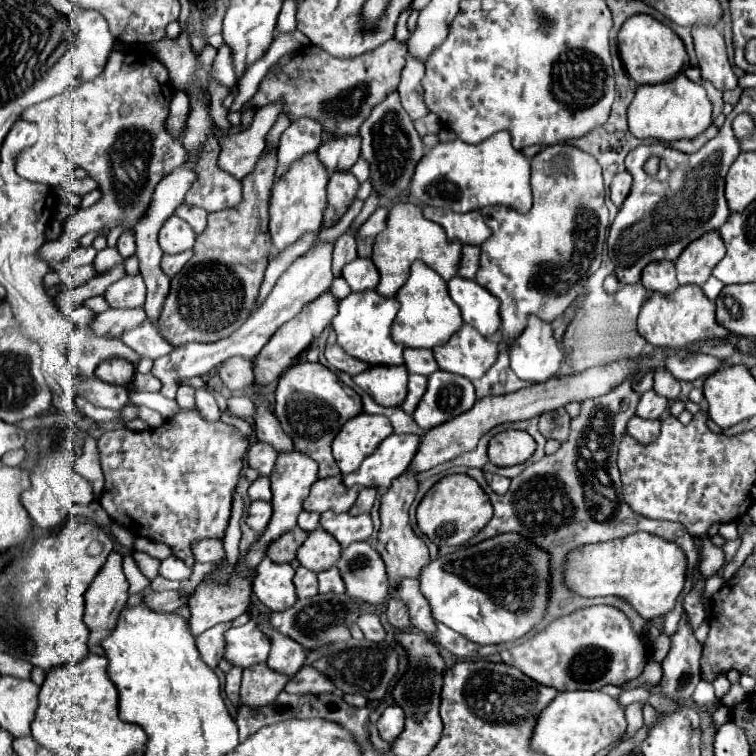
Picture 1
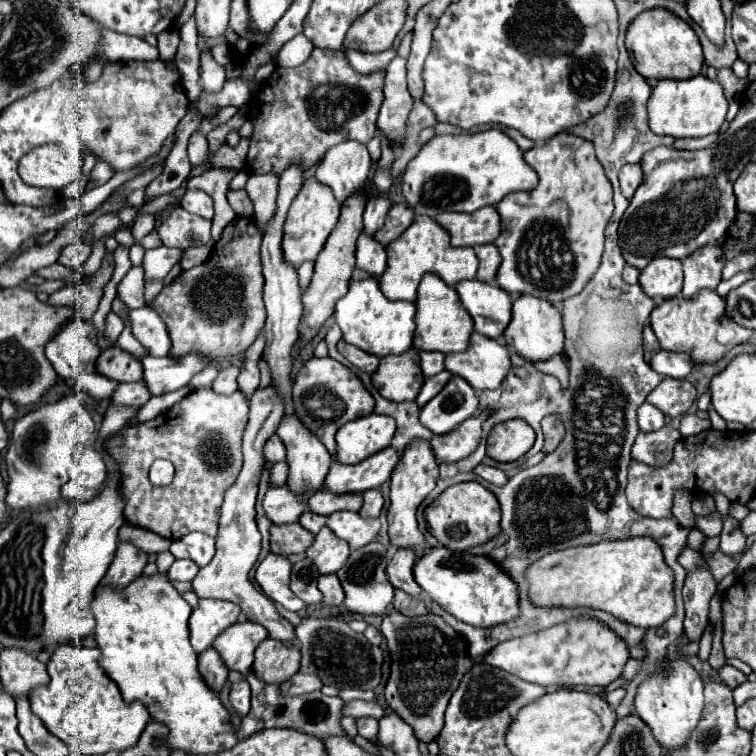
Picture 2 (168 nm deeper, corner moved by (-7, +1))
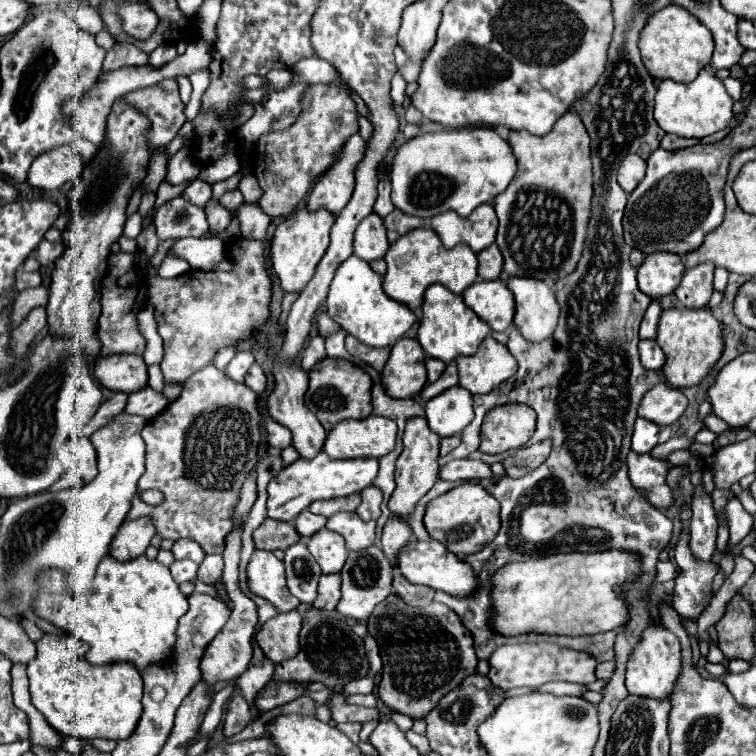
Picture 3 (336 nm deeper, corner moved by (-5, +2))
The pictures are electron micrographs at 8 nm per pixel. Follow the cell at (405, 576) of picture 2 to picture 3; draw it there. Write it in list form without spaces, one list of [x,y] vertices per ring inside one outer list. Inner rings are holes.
[[[391,516],[389,522],[385,524],[385,528],[383,528],[383,552],[389,558],[393,568],[395,568],[399,552],[403,550],[403,546],[407,546],[411,536],[413,536],[411,528],[403,518]]]

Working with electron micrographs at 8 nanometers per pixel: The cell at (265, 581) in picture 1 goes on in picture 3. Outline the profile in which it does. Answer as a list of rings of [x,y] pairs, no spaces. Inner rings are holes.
[[[255,550],[247,568],[247,576],[251,592],[271,600],[279,612],[291,612],[299,606],[299,600],[287,592],[283,562],[277,560],[273,552]]]

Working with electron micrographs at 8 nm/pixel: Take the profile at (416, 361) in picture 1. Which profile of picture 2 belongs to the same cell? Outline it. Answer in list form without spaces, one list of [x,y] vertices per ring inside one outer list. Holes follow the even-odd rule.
[[[421,351],[419,357],[421,357],[421,369],[423,369],[425,377],[433,377],[433,375],[437,375],[445,369],[445,365],[443,365],[445,355],[443,353],[425,353],[425,351]]]

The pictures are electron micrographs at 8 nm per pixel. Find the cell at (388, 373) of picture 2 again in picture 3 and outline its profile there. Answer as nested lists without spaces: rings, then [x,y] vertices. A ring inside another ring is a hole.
[[[403,338],[391,346],[389,360],[381,372],[383,388],[389,396],[407,398],[417,396],[427,384],[425,352],[417,340]]]

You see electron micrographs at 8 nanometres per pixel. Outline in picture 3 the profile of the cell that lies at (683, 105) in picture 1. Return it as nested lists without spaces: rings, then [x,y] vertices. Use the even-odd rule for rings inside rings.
[[[703,70],[693,82],[679,84],[673,80],[663,80],[657,88],[655,96],[655,122],[671,134],[685,136],[685,138],[705,138],[717,130],[723,130],[729,126],[733,112],[731,112],[733,100],[727,94],[723,82],[715,78],[711,70]]]

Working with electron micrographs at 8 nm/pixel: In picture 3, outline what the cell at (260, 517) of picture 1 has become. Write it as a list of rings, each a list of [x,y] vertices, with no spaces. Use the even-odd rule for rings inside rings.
[[[319,454],[311,460],[299,458],[291,466],[283,468],[267,486],[269,498],[267,498],[267,510],[269,518],[291,522],[295,520],[313,500],[327,500],[327,498],[339,498],[339,496],[351,496],[355,492],[361,492],[363,488],[371,486],[375,476],[379,472],[379,460],[377,458],[355,458],[355,460],[331,460],[327,454]]]

